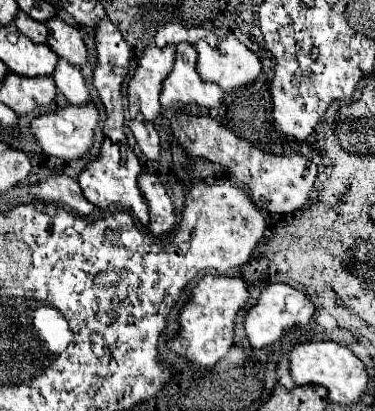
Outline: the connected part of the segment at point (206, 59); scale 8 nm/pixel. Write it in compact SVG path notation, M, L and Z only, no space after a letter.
M235 37L219 39L217 47L199 41L193 43L193 49L197 51L199 77L217 83L223 91L233 91L253 83L261 73L259 57Z

